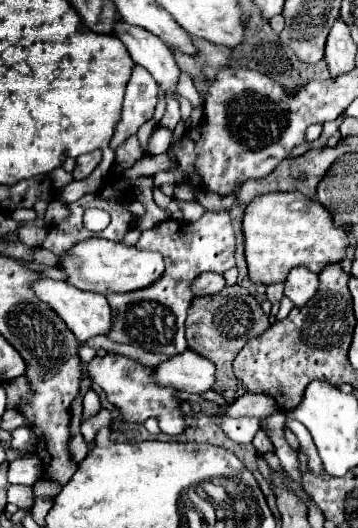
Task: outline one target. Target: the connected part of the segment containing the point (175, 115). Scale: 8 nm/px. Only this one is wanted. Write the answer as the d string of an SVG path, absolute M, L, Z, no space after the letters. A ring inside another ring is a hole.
M164 95L164 99L166 102L166 113L160 121L160 124L171 131L174 131L177 123L181 119L180 103L178 100L169 98L166 95Z

